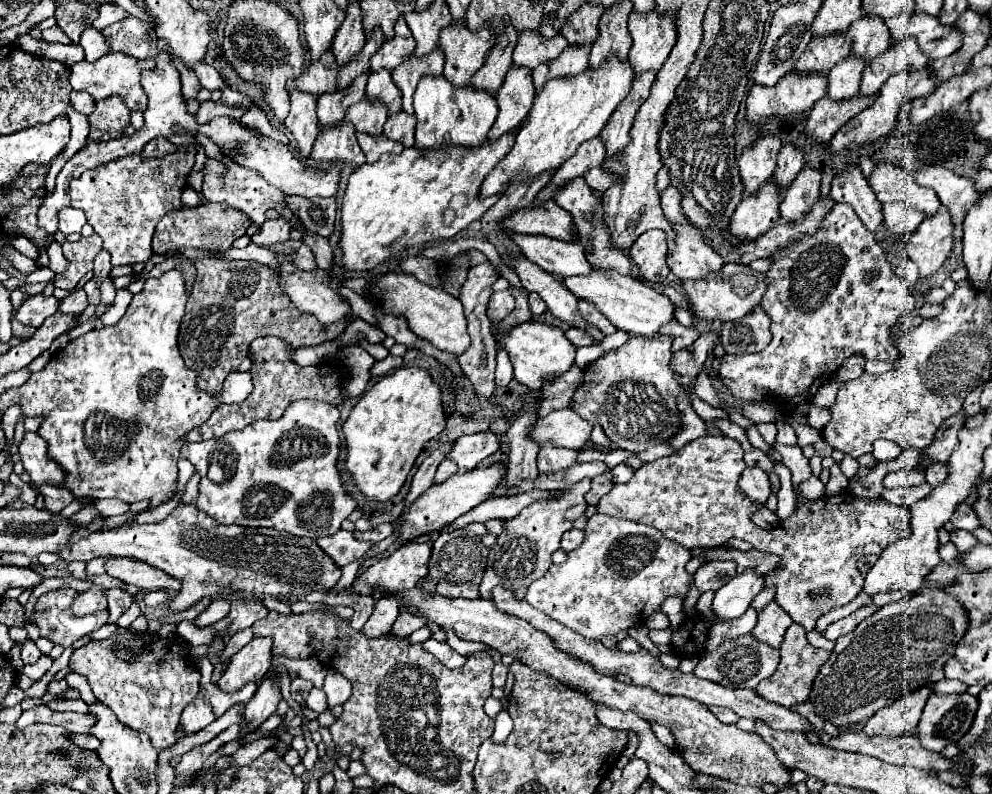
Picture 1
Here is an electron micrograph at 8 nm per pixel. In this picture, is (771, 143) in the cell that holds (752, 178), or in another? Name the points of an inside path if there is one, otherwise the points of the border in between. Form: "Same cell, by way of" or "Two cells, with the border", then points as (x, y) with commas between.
Same cell, by way of (760, 166)

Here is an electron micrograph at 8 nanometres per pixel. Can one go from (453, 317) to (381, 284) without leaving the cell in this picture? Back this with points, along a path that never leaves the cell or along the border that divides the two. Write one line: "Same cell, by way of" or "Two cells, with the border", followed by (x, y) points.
Same cell, by way of (417, 301)

